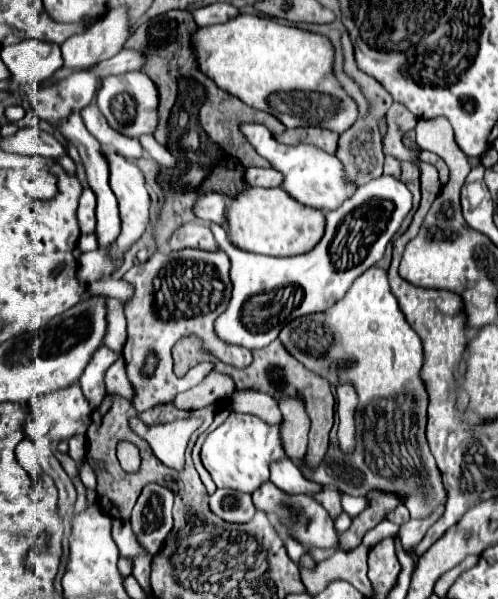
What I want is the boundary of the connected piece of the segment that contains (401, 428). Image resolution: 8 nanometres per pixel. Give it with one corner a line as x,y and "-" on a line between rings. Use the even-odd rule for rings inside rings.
366,270
356,278
348,294
326,312
288,322
280,332
280,340
292,356
324,376
332,386
340,380
352,380
360,396
356,452
344,456
342,450
330,444
324,462
308,468
304,476
320,486
334,484
352,496
368,496
370,492
396,494
406,508
412,504
412,518
428,518
444,496
440,496
442,474
426,442
428,392
420,378
424,364
422,340
400,312
384,270

